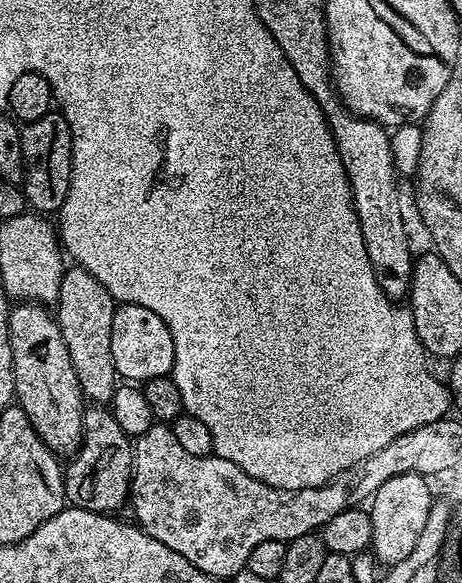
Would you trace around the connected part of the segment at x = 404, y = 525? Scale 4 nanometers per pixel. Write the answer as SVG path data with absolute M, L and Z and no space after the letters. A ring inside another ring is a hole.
M399 473L391 481L379 485L373 494L367 510L371 517L371 551L378 564L392 565L411 557L411 549L422 536L423 525L427 522L428 510L431 509L432 493L429 490L430 480L424 475Z

